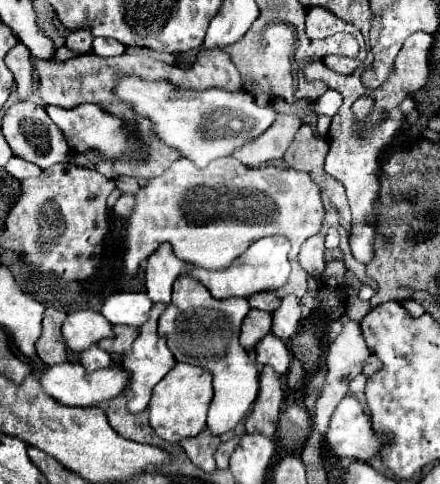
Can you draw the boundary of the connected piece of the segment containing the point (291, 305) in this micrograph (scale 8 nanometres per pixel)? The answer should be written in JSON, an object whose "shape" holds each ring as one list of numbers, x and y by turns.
{"shape":[[294,294,282,298,280,308,272,312,272,334,290,340,298,332,300,322,300,300]]}

